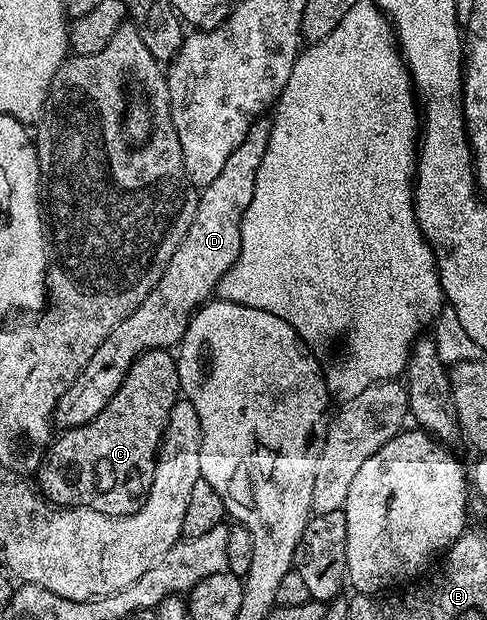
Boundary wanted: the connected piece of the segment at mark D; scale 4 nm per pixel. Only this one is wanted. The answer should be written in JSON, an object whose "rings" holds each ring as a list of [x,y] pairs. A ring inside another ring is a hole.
{"rings":[[[267,120],[255,121],[244,142],[237,147],[234,155],[230,155],[230,159],[226,159],[214,183],[199,190],[196,217],[190,223],[178,251],[170,255],[170,263],[166,263],[166,271],[162,271],[150,295],[146,295],[136,310],[126,315],[126,319],[122,319],[122,323],[118,323],[118,327],[102,339],[98,351],[90,355],[86,367],[82,367],[74,383],[62,391],[62,399],[58,399],[52,412],[52,423],[57,430],[82,427],[95,419],[106,403],[114,399],[136,358],[151,349],[171,350],[179,346],[186,327],[192,322],[193,313],[216,293],[216,284],[240,254],[240,221],[254,195],[258,167],[268,146],[268,126]]]}

